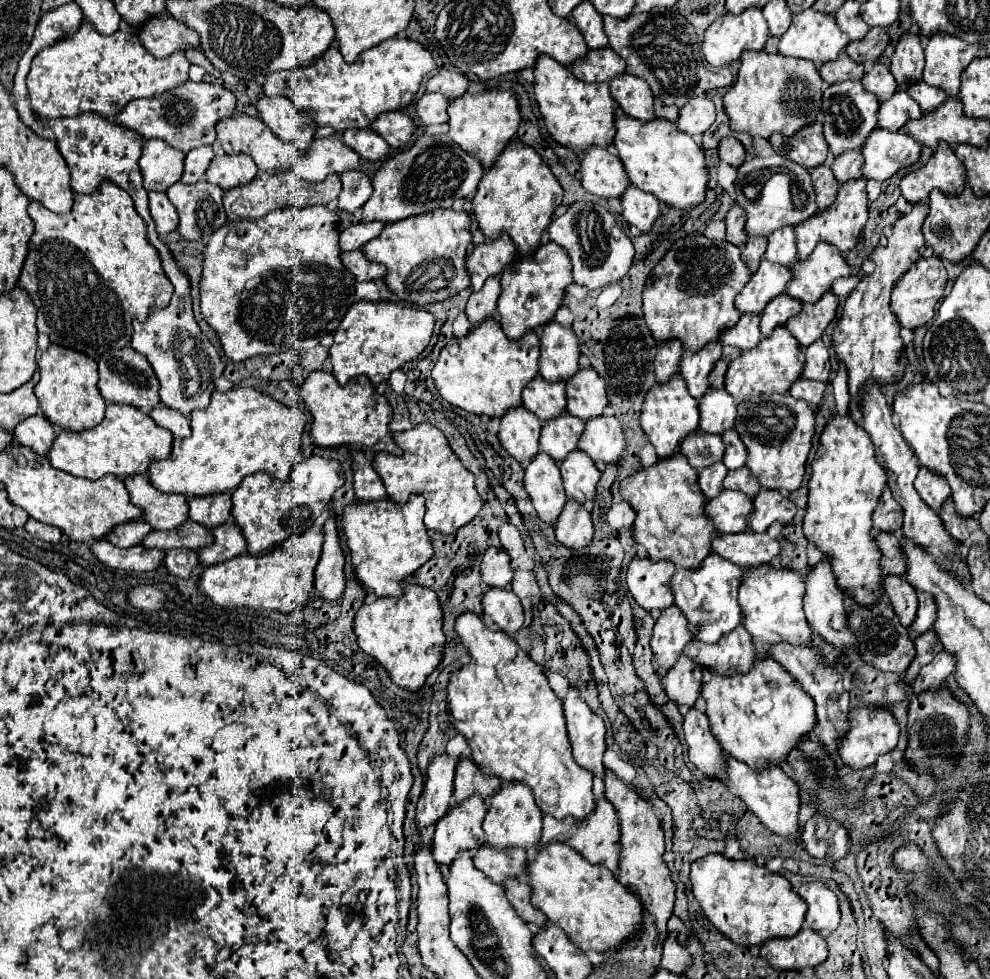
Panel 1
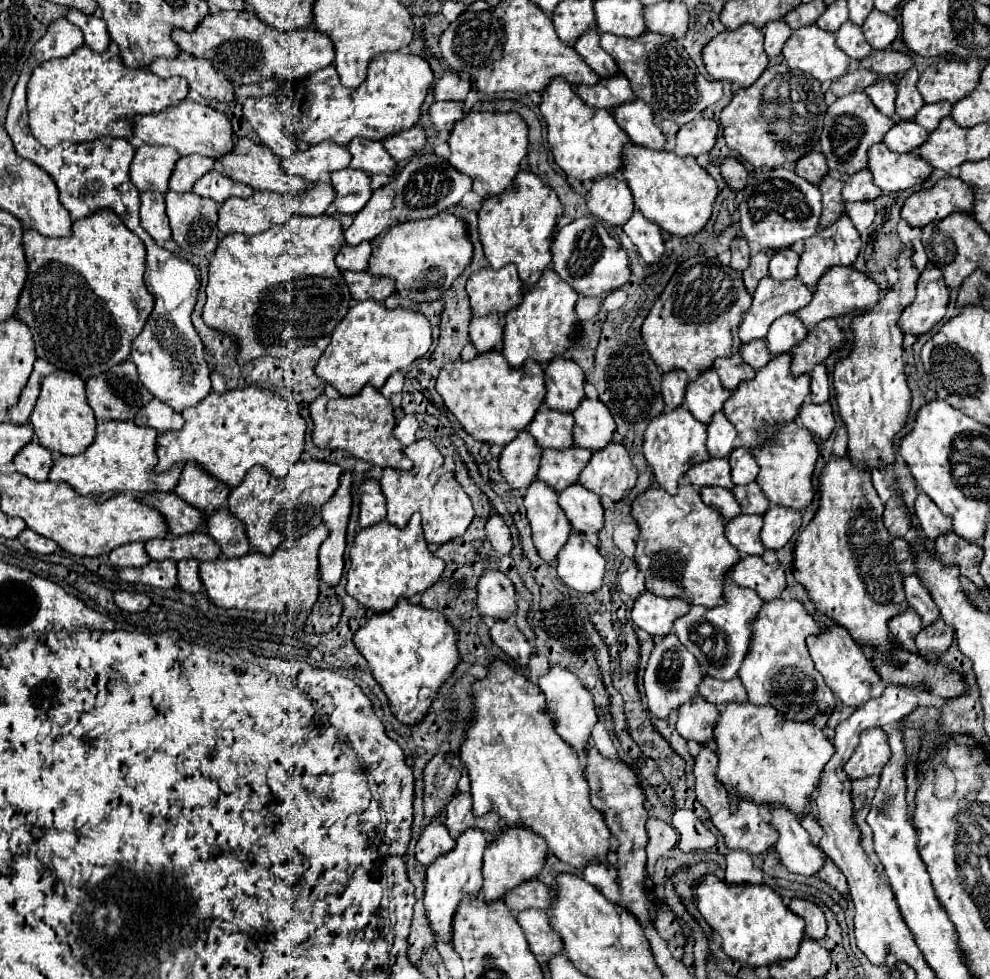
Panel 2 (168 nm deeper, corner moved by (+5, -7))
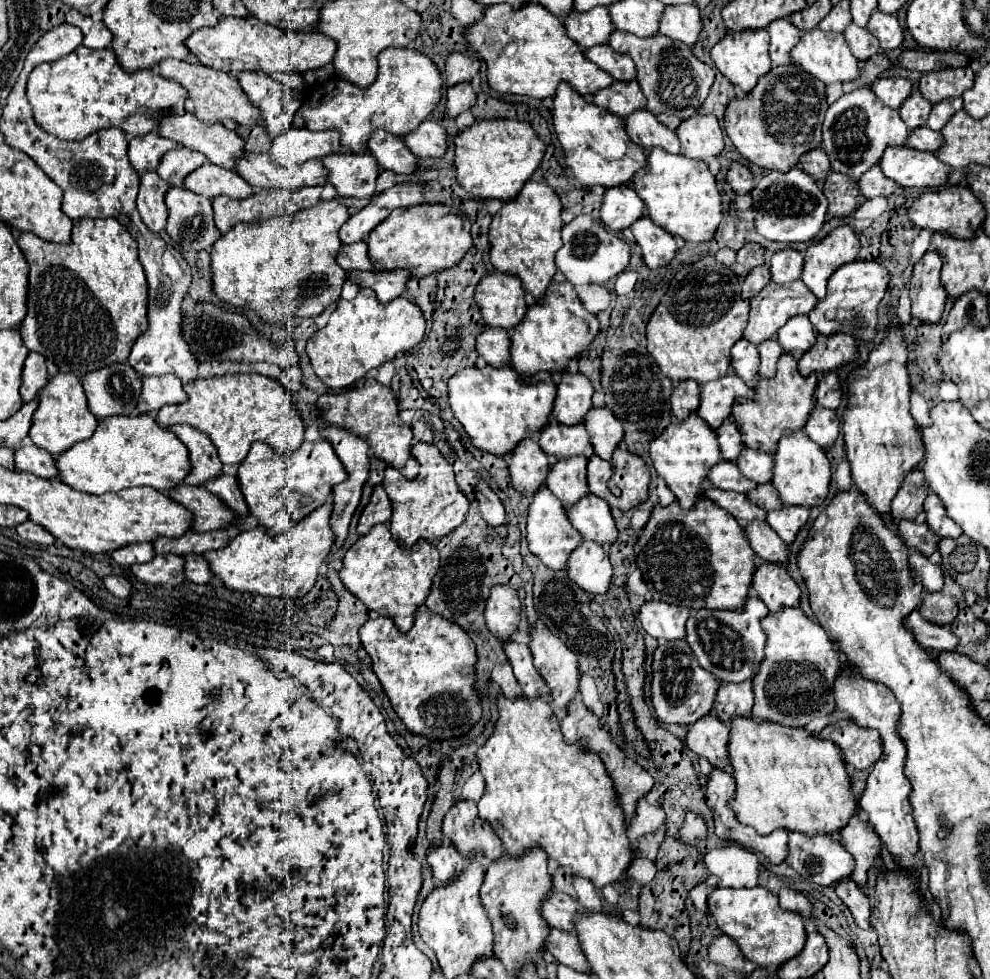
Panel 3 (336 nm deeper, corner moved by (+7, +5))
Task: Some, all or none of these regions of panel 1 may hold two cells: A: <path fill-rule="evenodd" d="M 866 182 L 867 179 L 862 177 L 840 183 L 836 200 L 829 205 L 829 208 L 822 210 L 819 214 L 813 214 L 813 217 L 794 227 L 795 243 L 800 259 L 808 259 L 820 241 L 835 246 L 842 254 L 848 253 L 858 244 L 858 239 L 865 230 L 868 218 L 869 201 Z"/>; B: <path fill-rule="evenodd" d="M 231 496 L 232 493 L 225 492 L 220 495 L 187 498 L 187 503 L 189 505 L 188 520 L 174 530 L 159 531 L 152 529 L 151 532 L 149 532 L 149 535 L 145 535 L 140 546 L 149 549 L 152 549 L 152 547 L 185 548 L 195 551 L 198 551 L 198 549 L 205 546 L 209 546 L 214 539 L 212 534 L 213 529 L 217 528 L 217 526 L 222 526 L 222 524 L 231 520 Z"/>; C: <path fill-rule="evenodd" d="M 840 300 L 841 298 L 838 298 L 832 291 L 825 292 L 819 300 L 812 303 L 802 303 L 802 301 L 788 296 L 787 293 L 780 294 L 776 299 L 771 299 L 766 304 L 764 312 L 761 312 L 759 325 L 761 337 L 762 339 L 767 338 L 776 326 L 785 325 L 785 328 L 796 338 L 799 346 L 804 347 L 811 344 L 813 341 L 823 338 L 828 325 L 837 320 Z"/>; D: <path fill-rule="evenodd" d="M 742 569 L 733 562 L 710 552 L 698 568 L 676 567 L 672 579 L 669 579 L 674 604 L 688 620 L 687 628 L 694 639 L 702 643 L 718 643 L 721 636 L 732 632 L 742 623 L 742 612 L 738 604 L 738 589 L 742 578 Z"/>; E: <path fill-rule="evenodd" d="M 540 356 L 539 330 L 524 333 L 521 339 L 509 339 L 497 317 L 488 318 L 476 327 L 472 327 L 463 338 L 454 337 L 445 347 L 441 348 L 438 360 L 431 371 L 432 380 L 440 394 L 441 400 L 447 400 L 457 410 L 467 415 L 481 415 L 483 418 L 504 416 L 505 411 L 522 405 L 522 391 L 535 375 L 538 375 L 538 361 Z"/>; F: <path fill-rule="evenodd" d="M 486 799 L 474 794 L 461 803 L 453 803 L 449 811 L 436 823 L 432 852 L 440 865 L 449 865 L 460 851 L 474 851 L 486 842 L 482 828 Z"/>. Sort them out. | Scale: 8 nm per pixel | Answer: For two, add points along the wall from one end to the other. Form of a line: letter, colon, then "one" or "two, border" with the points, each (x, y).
A: one
B: two, border (188, 519), (204, 525), (211, 531)
C: two, border (804, 303), (800, 310), (783, 324)
D: one
E: one
F: one

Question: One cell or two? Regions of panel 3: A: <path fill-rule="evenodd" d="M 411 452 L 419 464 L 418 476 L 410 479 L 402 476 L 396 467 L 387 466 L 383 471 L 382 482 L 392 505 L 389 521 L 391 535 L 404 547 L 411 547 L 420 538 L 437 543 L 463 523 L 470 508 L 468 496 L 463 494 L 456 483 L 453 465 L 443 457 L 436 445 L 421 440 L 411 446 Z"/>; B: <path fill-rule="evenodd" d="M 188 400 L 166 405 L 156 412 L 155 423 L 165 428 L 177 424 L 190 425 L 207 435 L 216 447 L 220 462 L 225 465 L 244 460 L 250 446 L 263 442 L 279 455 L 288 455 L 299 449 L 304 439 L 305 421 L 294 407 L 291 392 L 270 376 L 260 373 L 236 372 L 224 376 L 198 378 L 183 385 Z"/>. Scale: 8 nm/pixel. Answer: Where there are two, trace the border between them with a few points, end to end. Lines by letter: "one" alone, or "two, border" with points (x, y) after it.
A: one
B: one

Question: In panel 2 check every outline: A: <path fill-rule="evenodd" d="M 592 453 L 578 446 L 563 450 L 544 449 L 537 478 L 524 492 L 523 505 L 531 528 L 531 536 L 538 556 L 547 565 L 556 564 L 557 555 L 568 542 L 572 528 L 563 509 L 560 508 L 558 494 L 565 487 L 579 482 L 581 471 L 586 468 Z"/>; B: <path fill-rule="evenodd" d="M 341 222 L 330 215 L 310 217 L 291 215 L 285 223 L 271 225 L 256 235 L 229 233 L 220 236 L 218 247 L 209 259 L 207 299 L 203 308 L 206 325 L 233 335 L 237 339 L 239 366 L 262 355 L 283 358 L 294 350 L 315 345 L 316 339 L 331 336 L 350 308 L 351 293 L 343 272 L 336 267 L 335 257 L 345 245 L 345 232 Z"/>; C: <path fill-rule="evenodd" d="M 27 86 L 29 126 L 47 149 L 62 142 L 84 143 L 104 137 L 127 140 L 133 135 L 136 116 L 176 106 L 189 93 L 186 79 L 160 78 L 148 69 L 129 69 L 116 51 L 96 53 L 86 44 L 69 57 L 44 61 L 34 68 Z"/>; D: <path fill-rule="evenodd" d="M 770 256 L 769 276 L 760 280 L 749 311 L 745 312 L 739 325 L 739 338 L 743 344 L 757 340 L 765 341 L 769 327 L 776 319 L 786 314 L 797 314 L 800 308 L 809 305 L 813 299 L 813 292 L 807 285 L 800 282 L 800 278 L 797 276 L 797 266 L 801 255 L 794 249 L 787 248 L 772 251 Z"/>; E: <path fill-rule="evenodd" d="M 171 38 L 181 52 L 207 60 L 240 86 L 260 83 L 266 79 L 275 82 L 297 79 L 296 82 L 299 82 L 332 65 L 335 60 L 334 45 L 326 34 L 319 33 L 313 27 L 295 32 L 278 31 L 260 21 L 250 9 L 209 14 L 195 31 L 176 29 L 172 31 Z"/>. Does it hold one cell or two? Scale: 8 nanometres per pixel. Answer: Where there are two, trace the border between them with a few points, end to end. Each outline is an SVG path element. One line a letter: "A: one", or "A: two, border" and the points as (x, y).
A: two, border (537, 479), (543, 480), (558, 493)
B: one
C: one
D: two, border (768, 276), (776, 280), (786, 280), (797, 276)
E: one

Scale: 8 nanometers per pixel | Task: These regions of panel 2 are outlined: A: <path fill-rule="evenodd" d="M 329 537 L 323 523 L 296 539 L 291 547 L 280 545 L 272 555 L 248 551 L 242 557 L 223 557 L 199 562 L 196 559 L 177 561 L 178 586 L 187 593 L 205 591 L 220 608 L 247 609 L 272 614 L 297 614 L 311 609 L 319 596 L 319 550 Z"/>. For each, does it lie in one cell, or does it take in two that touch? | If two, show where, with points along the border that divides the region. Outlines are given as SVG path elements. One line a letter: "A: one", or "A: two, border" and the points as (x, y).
A: two, border (201, 562), (198, 565), (198, 576), (203, 590)

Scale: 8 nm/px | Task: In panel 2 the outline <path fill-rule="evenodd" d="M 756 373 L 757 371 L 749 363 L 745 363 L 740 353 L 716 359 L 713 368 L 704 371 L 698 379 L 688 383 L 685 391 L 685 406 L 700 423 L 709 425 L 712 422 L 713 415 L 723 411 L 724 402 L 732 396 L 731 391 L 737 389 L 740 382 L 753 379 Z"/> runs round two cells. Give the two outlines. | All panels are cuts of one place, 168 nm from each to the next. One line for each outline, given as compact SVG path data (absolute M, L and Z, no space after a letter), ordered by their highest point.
M740 353L726 358L716 359L713 369L719 375L722 386L730 390L730 392L737 389L740 382L753 379L757 373L749 363L745 363Z
M710 368L687 385L685 406L700 423L709 425L713 415L723 411L724 402L732 396L720 382L719 375Z

